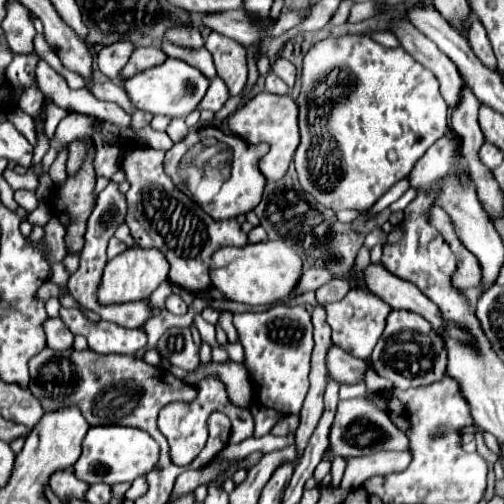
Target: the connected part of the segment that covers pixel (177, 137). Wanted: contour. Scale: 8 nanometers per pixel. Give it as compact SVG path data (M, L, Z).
M172 119L172 123L168 125L166 133L168 133L168 137L170 137L174 143L178 143L178 141L182 141L182 139L188 135L188 127L184 125L184 119Z

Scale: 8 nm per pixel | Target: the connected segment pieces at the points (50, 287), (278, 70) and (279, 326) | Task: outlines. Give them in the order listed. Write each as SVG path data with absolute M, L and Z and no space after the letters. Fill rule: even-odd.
M47 281L38 289L36 297L47 301L50 297L59 297L61 294L68 294L66 287L58 287L51 281Z
M280 57L280 59L276 59L276 63L272 65L272 71L286 83L286 85L294 85L294 81L296 81L296 67L288 61L288 59L284 59L284 57Z
M276 305L266 311L236 313L234 327L238 331L238 341L244 347L244 365L250 383L254 385L256 401L284 415L300 413L302 401L310 389L308 373L314 347L310 313L304 307Z

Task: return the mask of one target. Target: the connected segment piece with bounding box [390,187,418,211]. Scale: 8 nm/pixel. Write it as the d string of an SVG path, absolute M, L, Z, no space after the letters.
M408 189L396 203L392 203L390 205L390 211L404 211L404 207L410 203L410 201L414 201L414 195L418 195L418 189Z

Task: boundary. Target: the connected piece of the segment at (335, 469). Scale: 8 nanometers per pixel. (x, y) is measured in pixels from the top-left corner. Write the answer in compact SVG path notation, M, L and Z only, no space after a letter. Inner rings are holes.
M336 456L331 463L331 475L332 475L332 485L338 488L341 482L341 475L344 473L346 468L346 459L341 456Z

